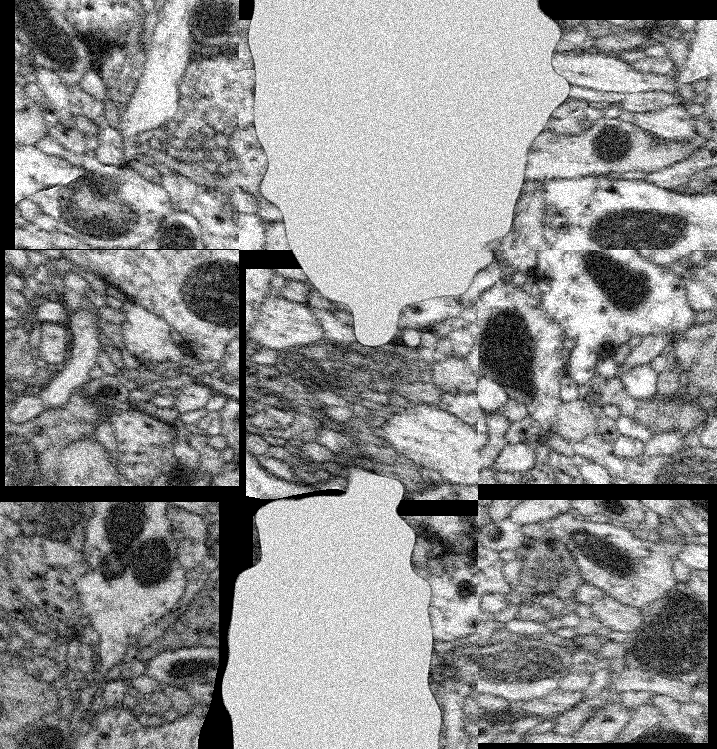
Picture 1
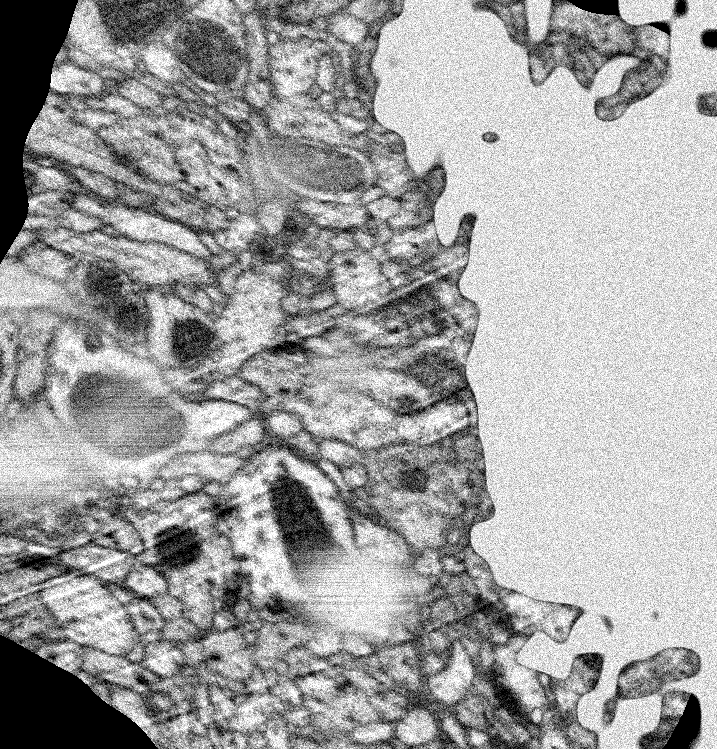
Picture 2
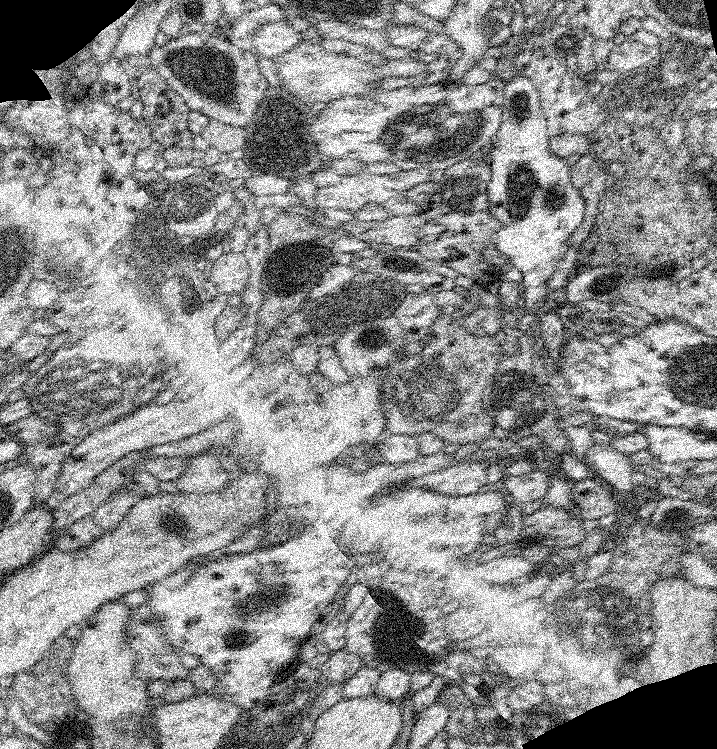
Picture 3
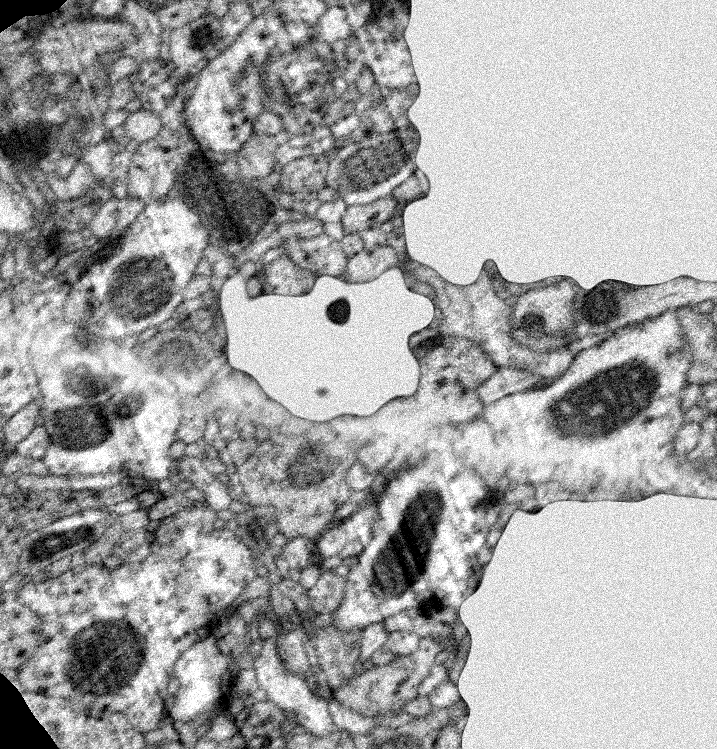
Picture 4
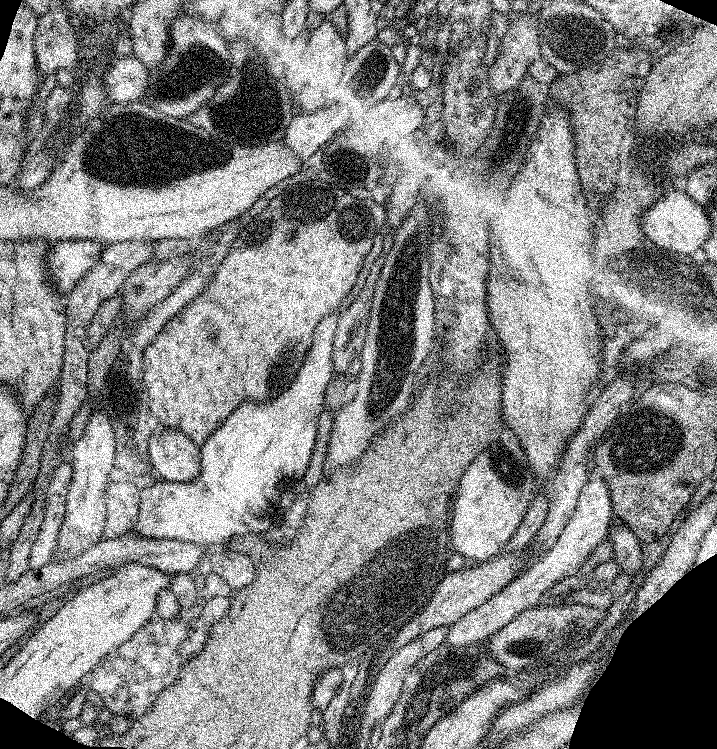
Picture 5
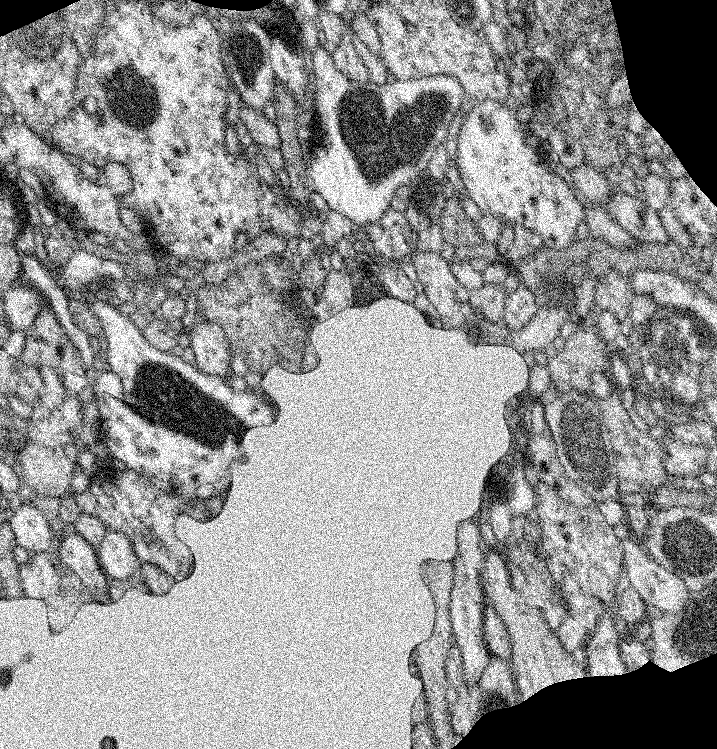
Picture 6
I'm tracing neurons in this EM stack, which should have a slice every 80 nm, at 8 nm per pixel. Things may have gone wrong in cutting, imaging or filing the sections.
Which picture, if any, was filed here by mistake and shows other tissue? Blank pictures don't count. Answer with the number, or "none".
5

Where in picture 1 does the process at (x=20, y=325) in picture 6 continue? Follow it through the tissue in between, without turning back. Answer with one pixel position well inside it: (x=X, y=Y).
(x=72, y=375)

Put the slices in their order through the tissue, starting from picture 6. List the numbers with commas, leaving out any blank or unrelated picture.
6, 2, 4, 1, 3

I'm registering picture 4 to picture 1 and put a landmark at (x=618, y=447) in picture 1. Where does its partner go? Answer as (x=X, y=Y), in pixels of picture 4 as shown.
(x=449, y=691)

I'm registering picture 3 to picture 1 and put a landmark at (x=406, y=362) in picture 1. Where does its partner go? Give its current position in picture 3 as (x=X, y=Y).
(x=303, y=686)

